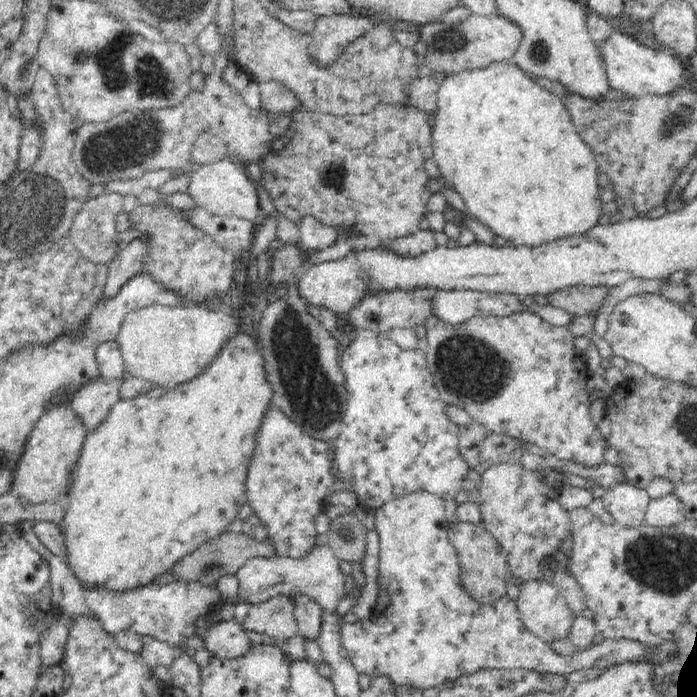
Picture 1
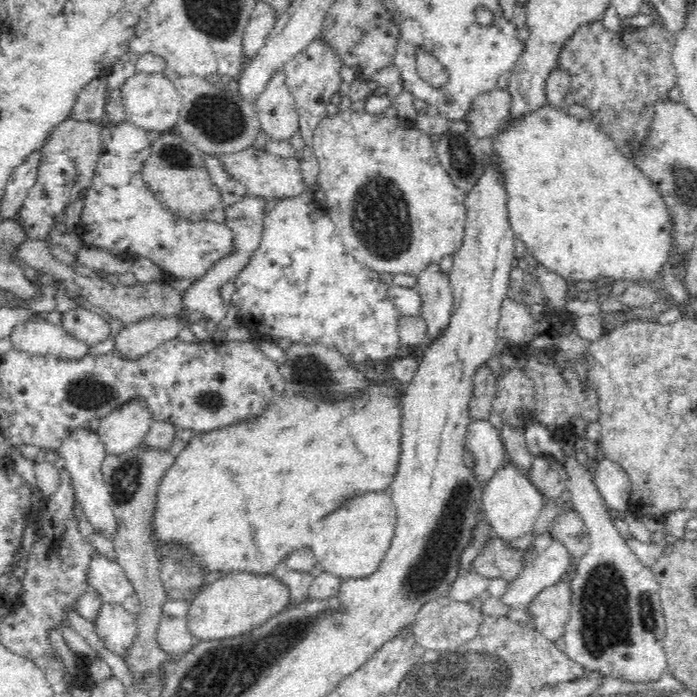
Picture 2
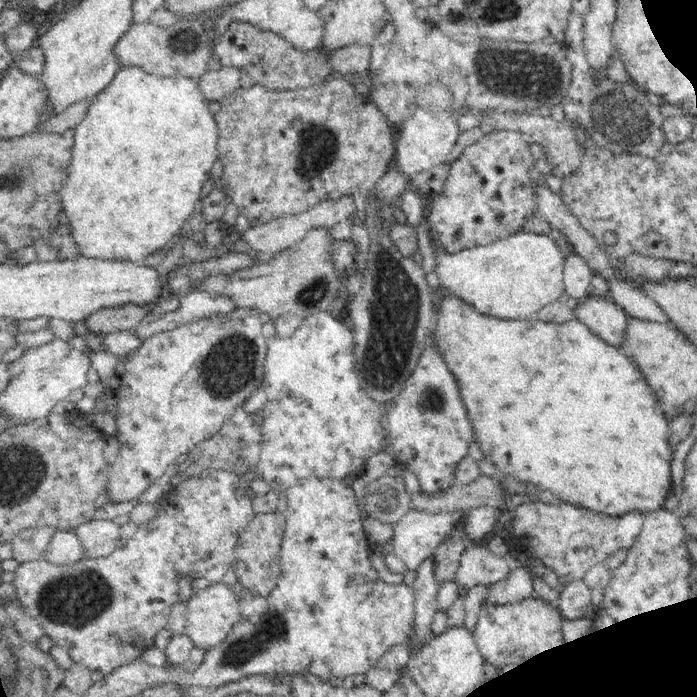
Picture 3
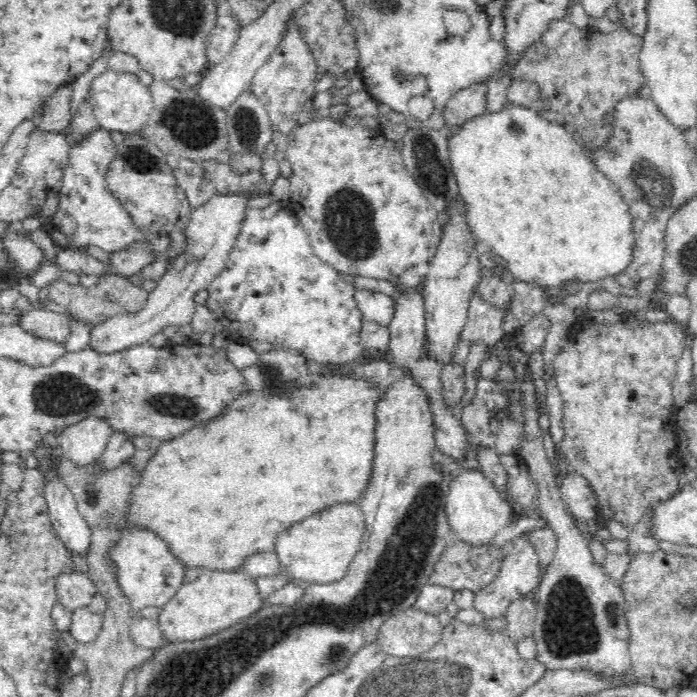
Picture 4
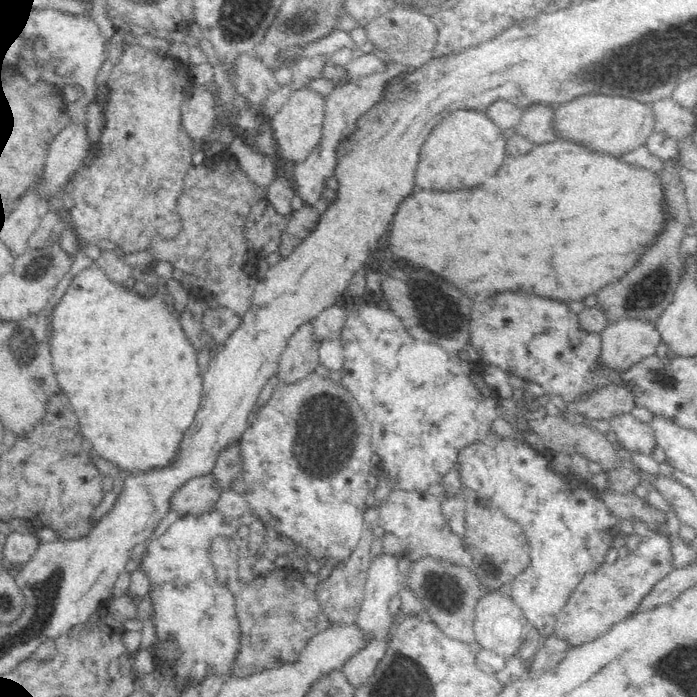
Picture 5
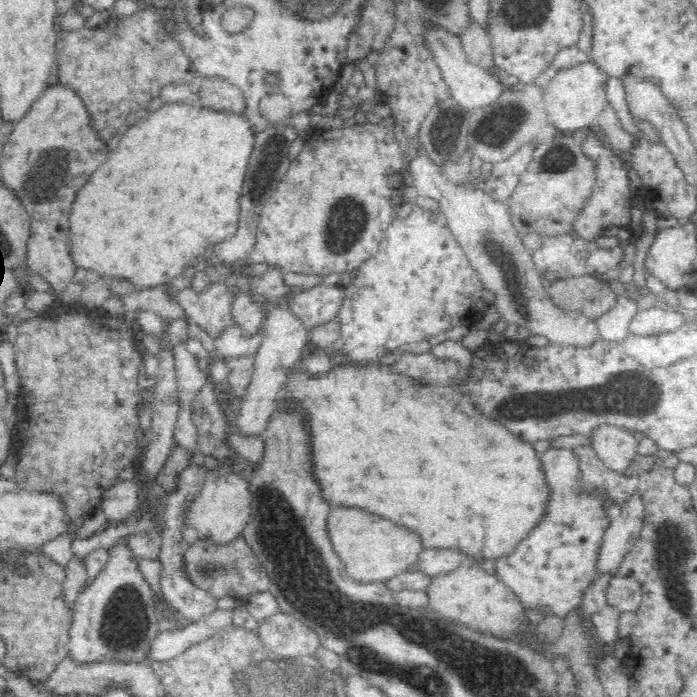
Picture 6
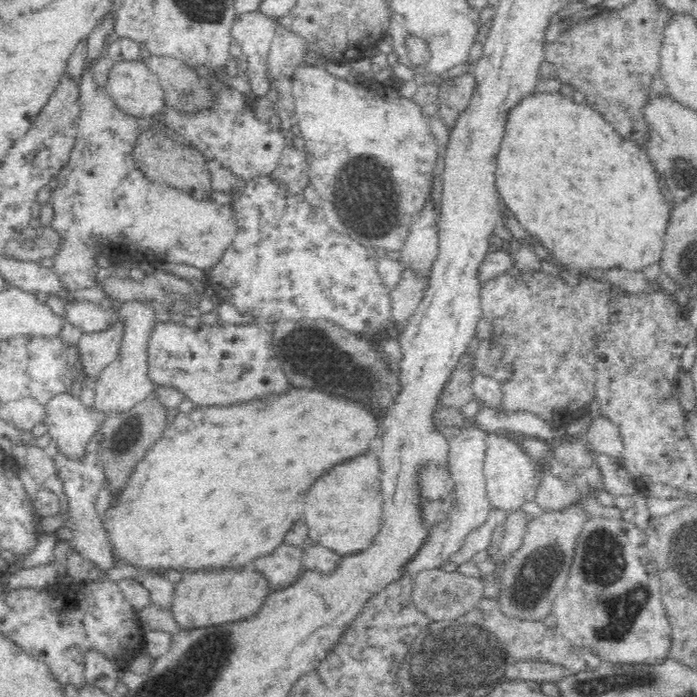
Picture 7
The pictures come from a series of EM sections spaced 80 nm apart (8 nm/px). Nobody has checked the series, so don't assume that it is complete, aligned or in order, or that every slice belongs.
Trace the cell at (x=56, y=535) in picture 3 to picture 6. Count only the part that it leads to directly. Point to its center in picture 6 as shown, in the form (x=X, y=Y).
(x=474, y=40)

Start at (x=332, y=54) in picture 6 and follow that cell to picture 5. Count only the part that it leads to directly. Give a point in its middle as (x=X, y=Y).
(x=189, y=604)

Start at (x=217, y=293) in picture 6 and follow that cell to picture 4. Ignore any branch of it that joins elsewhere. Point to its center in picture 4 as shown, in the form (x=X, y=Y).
(x=484, y=326)

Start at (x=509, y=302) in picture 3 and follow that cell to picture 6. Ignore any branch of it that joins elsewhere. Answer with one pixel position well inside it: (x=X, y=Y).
(x=373, y=550)

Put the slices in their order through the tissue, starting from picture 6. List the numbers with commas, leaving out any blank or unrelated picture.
6, 4, 2, 5, 7, 1, 3

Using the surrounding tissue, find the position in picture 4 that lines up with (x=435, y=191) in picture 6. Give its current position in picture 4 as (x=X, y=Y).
(x=261, y=191)

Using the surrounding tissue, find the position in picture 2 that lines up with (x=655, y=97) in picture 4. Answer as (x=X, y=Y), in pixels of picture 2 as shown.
(x=687, y=89)

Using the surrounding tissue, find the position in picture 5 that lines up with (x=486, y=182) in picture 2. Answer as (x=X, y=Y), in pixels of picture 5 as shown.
(x=212, y=434)

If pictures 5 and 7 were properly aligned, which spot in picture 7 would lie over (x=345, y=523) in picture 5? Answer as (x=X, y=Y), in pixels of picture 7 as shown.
(x=315, y=121)

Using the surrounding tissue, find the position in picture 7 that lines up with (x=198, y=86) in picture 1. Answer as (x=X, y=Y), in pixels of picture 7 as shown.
(x=604, y=513)

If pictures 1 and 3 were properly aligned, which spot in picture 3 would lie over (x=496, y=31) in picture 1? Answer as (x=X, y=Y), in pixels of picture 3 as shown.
(x=126, y=43)

